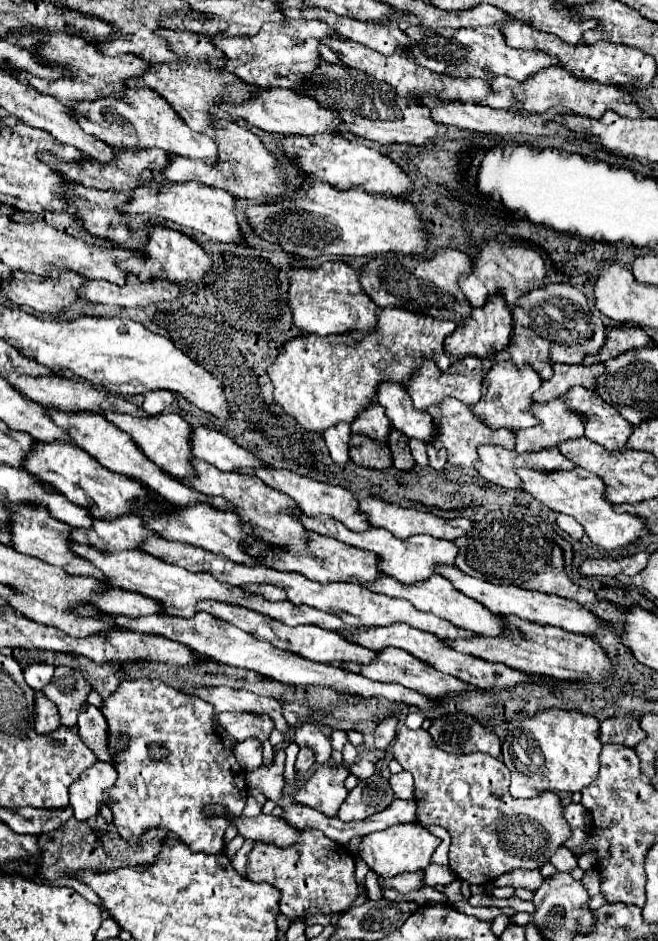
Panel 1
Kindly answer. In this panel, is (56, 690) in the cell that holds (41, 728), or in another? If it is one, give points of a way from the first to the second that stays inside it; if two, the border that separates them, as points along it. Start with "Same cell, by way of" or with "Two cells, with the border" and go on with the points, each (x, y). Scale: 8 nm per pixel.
Two cells, with the border (41, 691), (41, 693), (44, 694), (44, 696), (48, 700), (51, 700), (55, 704), (55, 707), (58, 707), (61, 725)

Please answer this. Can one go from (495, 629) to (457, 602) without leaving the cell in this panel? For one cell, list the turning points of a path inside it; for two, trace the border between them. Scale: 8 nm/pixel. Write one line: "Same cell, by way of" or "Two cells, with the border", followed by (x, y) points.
Same cell, by way of (475, 622)

